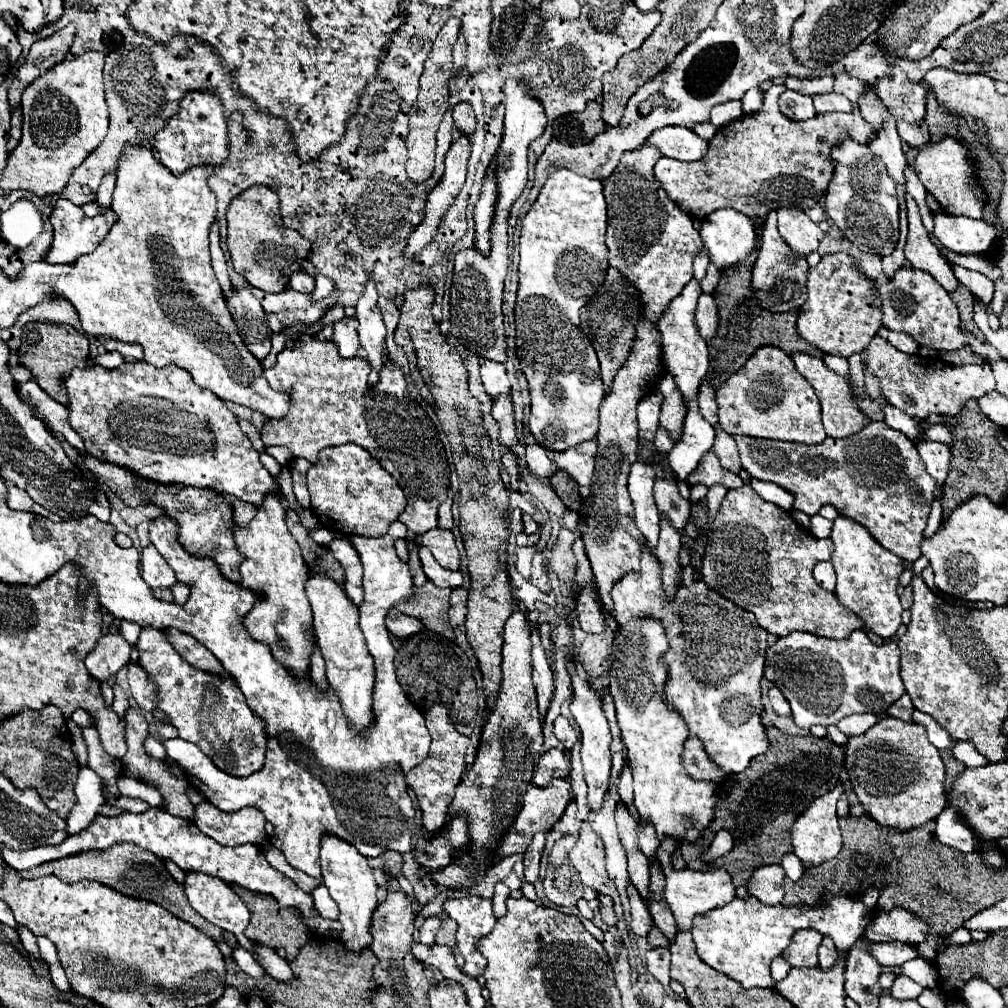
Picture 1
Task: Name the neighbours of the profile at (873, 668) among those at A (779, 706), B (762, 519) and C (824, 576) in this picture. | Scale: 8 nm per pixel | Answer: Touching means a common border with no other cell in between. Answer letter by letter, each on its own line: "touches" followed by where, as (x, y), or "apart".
A: touches (785, 698)
B: touches (834, 638)
C: apart

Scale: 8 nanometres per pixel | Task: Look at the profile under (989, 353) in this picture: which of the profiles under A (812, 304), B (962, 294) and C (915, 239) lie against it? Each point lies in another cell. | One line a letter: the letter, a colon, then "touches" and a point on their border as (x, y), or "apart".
A: touches (879, 298)
B: touches (960, 319)
C: touches (933, 277)

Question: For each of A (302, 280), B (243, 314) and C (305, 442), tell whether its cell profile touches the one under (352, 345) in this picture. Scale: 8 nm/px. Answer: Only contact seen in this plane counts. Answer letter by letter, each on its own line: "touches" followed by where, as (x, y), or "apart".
A: apart
B: apart
C: touches (340, 354)

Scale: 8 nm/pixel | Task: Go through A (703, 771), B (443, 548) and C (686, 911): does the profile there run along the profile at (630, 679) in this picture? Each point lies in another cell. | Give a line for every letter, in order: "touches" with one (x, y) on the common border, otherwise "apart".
A: touches (685, 769)
B: apart
C: touches (670, 837)

